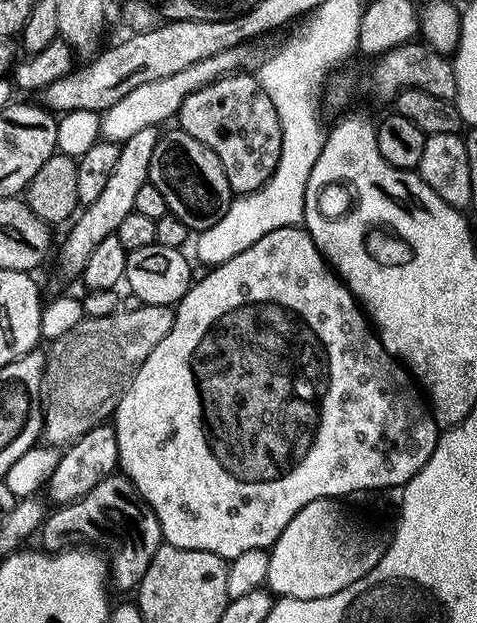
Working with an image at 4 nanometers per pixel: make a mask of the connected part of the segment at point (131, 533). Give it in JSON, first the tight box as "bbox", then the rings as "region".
{"bbox":[42,474,165,589],"region":[[[112,474],[105,477],[81,499],[56,507],[55,513],[52,516],[50,513],[42,525],[42,547],[54,554],[64,551],[68,546],[103,544],[102,551],[106,559],[110,561],[110,579],[112,576],[119,588],[138,589],[139,584],[145,578],[145,570],[149,570],[149,562],[153,562],[153,554],[157,554],[157,550],[165,541],[155,515],[149,510],[144,511],[138,503],[135,505],[127,497],[127,492],[131,491],[130,480],[122,475]]]}

